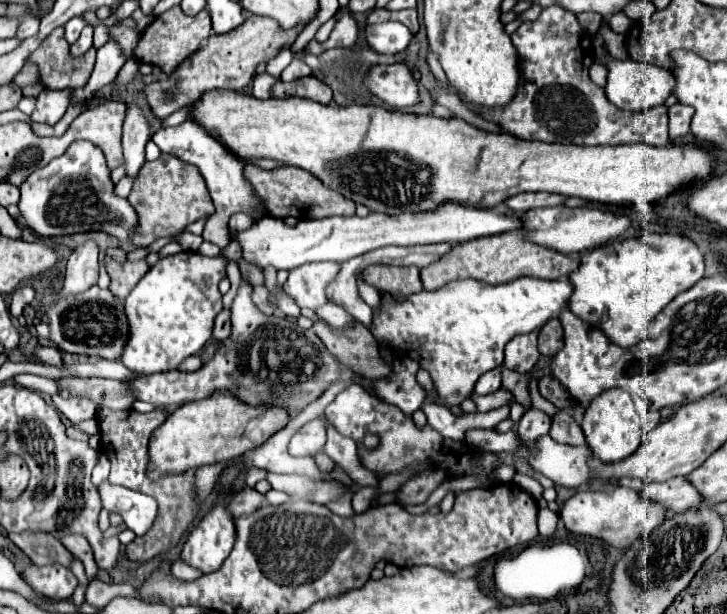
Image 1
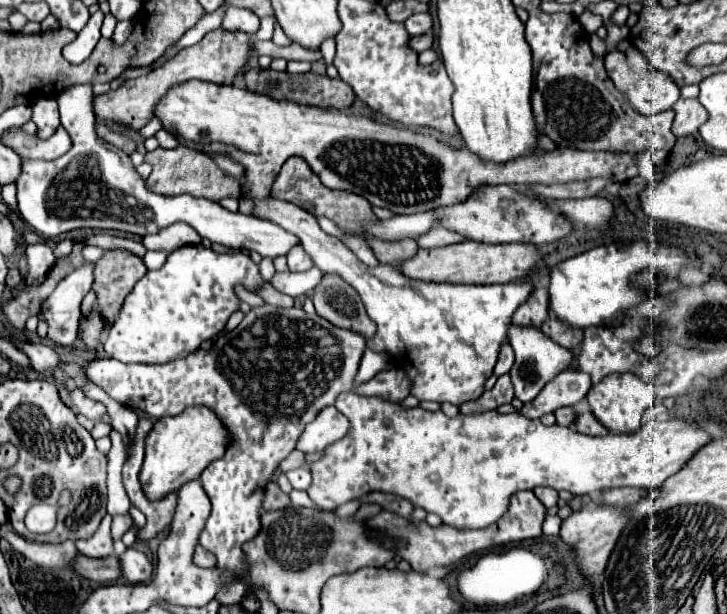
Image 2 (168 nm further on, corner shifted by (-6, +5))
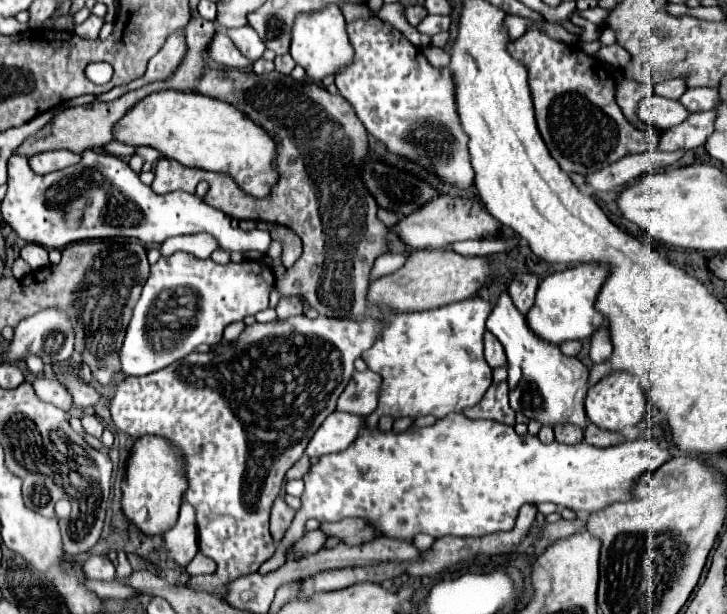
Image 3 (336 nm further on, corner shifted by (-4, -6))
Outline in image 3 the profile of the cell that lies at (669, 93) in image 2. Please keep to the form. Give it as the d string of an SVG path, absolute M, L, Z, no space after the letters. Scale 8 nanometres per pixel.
M652 93L640 101L638 115L647 125L666 131L666 129L682 123L690 113L680 101L672 101L672 99Z

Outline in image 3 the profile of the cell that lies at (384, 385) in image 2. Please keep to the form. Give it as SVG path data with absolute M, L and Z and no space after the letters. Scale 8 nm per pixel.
M370 369L354 371L350 383L346 385L346 391L342 391L342 395L338 397L336 409L368 417L378 405L380 381L382 379Z

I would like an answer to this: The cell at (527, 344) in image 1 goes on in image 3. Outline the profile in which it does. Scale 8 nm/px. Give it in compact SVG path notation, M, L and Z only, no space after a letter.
M520 273L512 279L508 285L508 293L514 299L514 305L520 313L528 313L528 309L534 305L534 295L538 289L538 277L532 273Z

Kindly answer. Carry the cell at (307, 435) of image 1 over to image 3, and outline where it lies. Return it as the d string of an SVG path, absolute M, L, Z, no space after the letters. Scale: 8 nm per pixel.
M342 411L330 413L324 419L324 423L318 427L314 437L310 439L306 447L306 455L322 457L350 447L350 443L354 443L354 439L358 437L358 431L362 429L364 421L366 419L360 415L350 415Z

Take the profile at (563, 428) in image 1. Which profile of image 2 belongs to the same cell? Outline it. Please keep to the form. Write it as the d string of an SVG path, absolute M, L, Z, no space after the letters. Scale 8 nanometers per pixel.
M586 410L586 412L582 412L582 414L576 416L574 428L578 432L582 432L582 434L588 434L588 436L604 436L604 434L608 434L608 430L598 424L598 420L592 416L590 410Z

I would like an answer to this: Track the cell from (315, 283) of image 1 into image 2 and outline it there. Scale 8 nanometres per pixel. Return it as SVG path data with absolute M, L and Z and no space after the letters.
M298 246L298 248L292 248L288 254L288 268L290 268L290 272L306 272L306 270L314 268L314 264L312 264L310 256L302 250L302 246Z

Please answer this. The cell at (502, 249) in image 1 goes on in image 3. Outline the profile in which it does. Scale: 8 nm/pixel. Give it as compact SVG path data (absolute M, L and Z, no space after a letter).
M422 249L412 251L406 265L390 275L374 279L368 287L368 305L378 307L382 313L408 313L426 311L472 297L490 277L492 269L484 257L462 257L448 249Z

